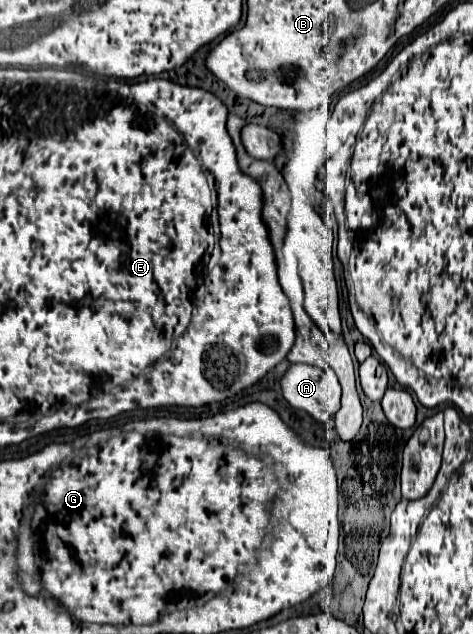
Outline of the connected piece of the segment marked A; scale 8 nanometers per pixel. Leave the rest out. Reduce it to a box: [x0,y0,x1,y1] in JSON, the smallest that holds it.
[281,365,341,421]

